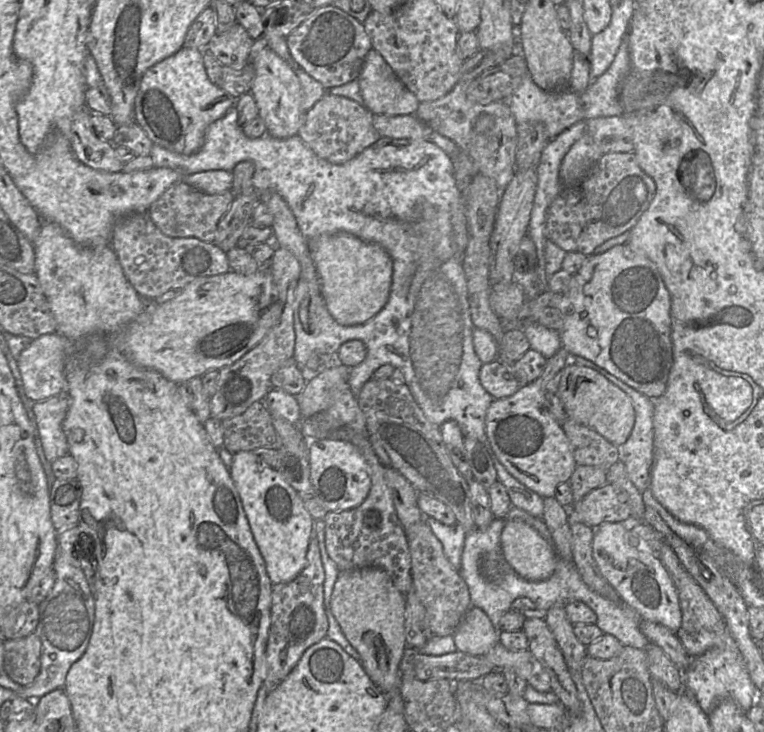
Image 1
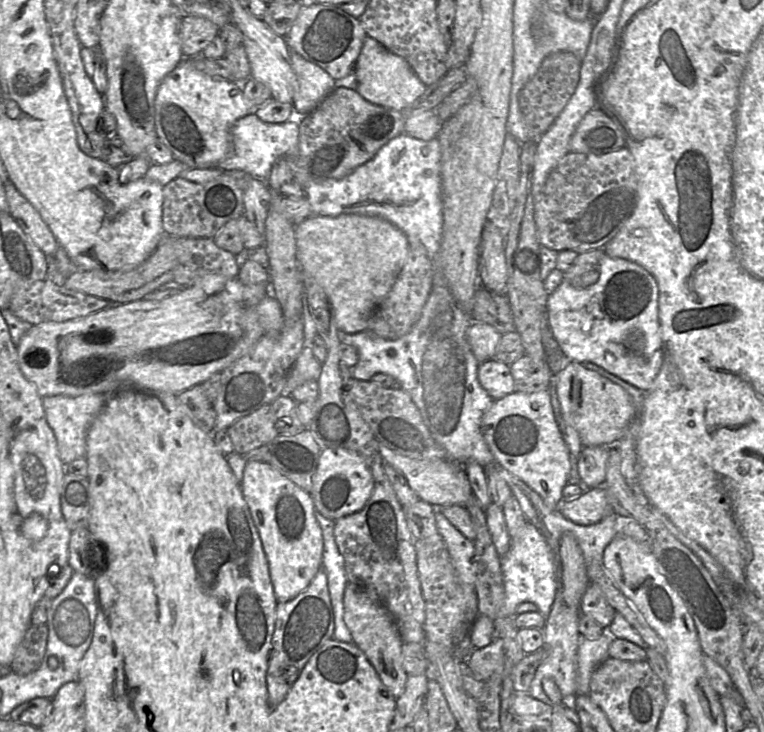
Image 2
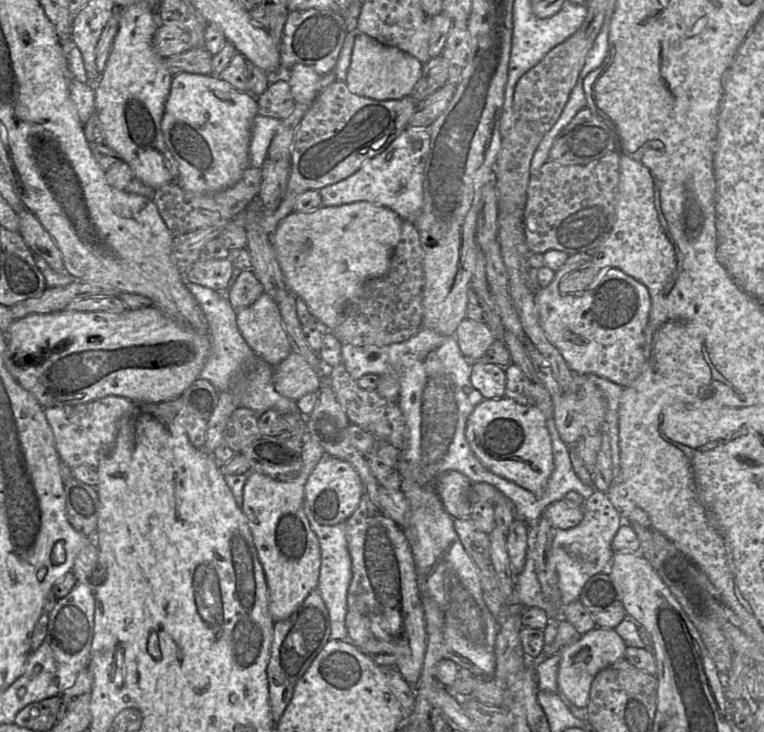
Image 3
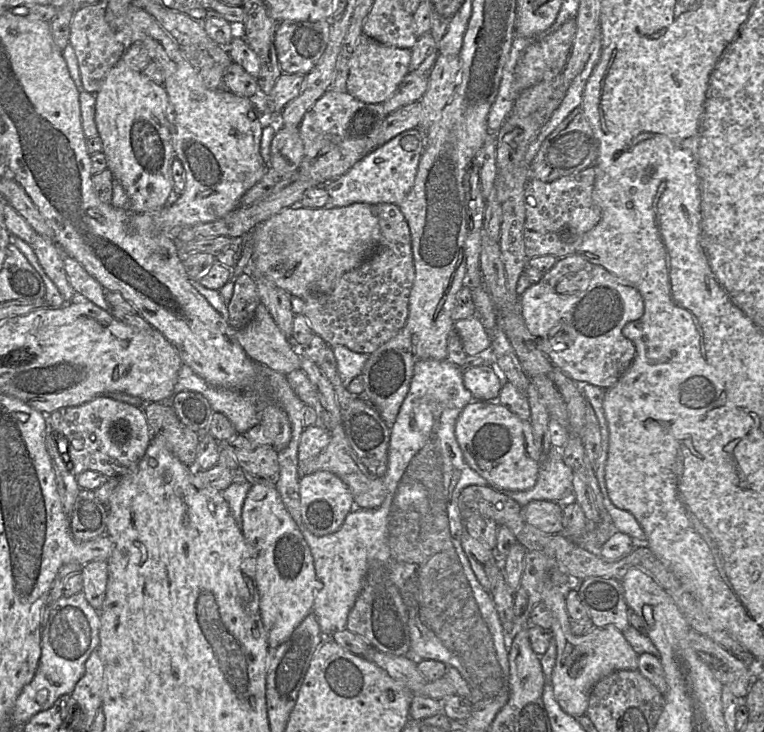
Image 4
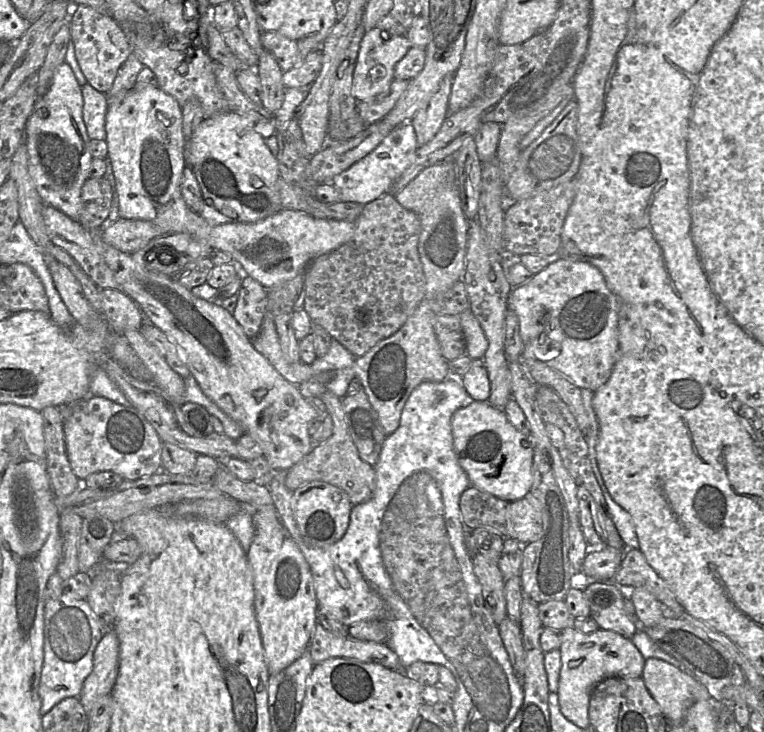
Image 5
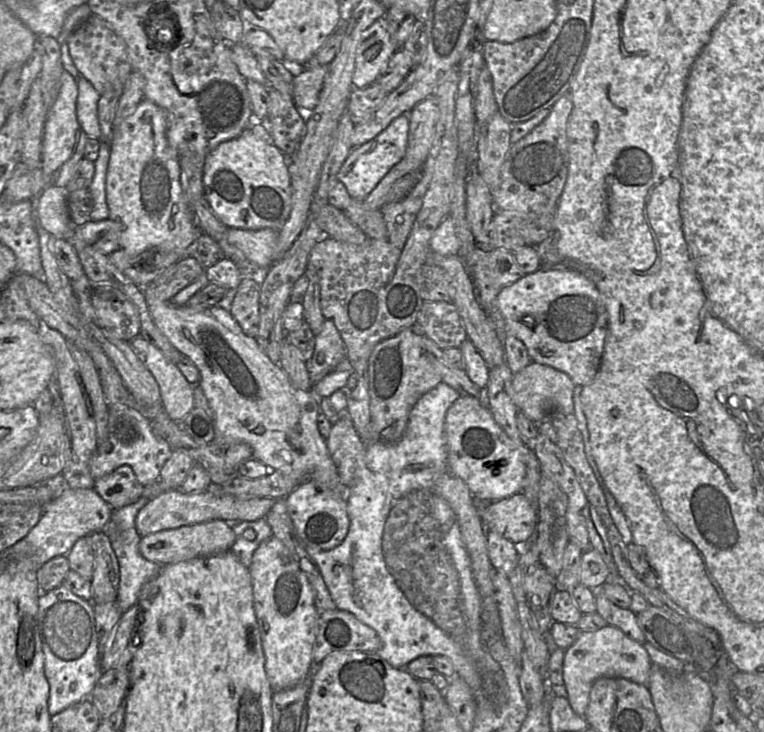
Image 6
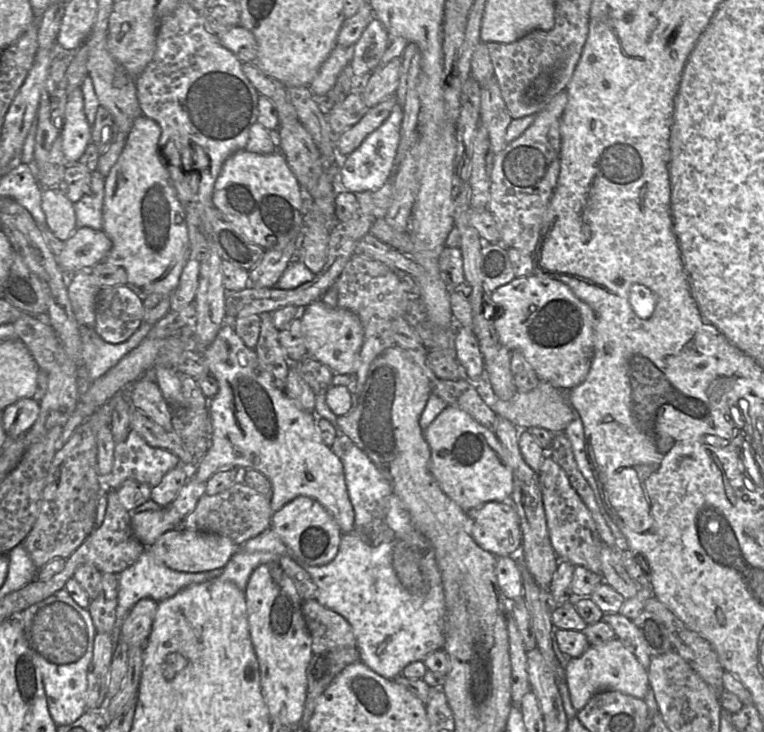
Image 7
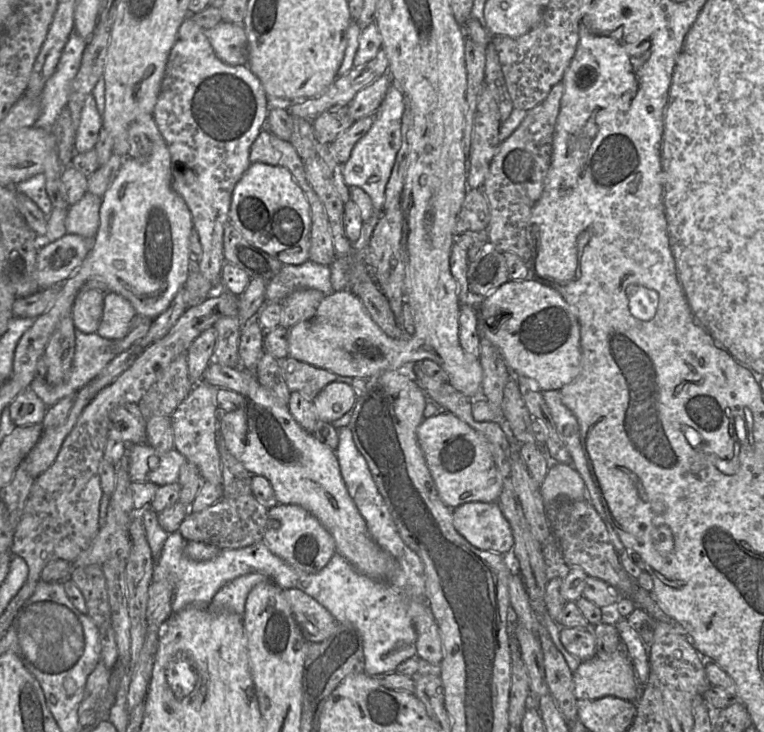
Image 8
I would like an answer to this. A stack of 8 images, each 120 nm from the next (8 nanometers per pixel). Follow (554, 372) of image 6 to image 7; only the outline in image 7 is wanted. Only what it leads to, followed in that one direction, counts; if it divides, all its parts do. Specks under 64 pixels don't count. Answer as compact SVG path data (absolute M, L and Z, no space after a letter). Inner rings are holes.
M540 381L528 392L516 392L509 400L496 400L491 406L498 417L512 422L519 429L542 427L552 433L563 432L573 419L573 413L565 401L563 390L560 390L547 381Z

